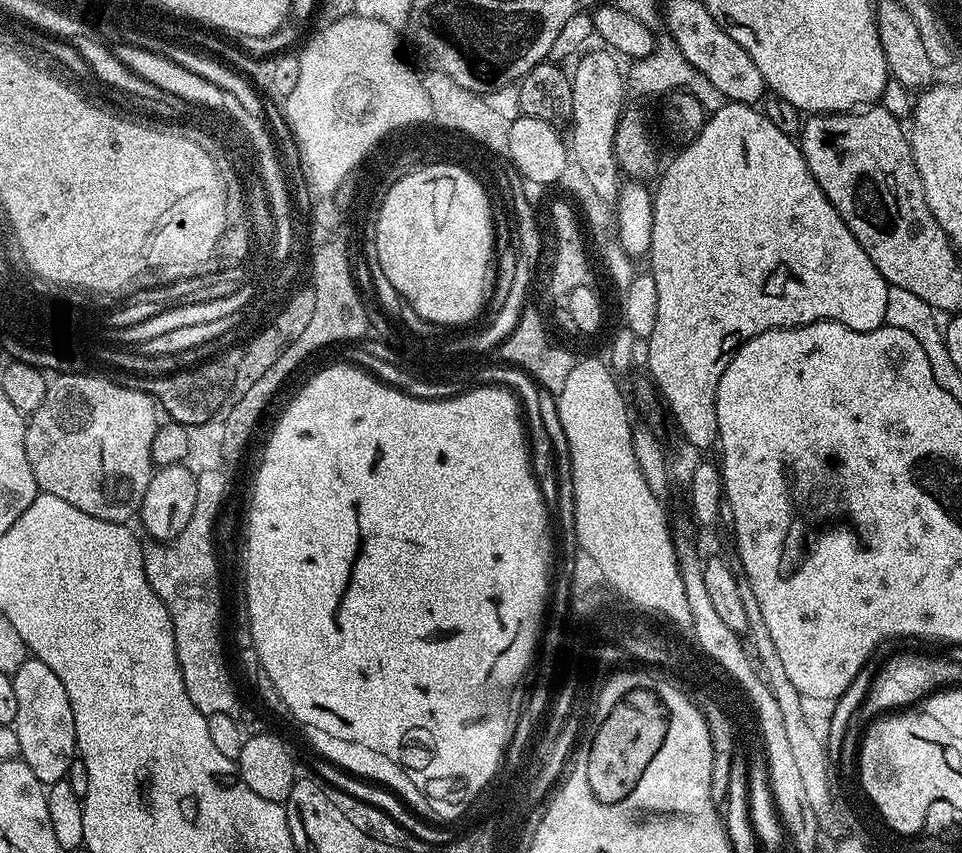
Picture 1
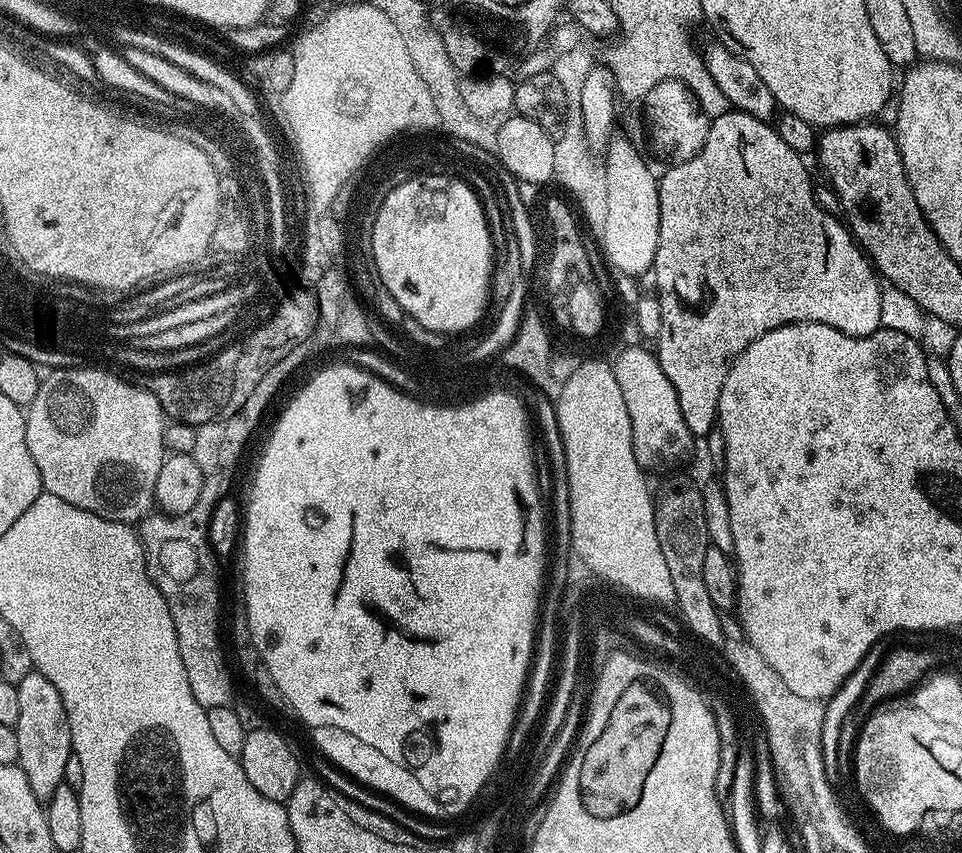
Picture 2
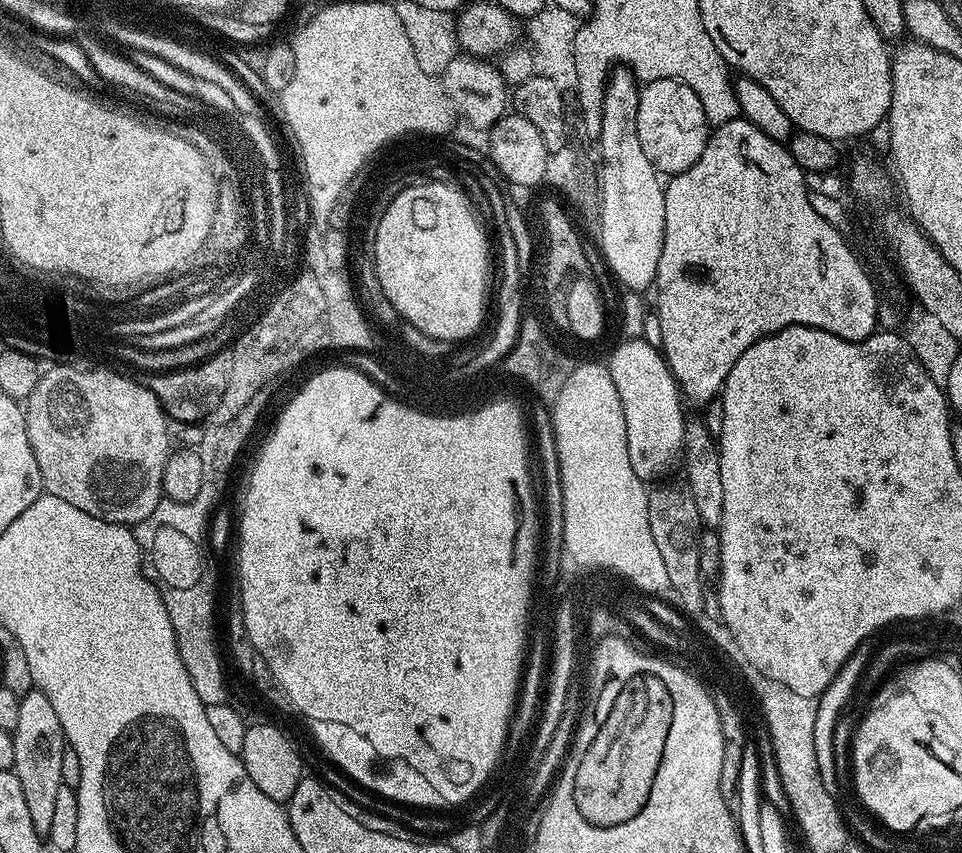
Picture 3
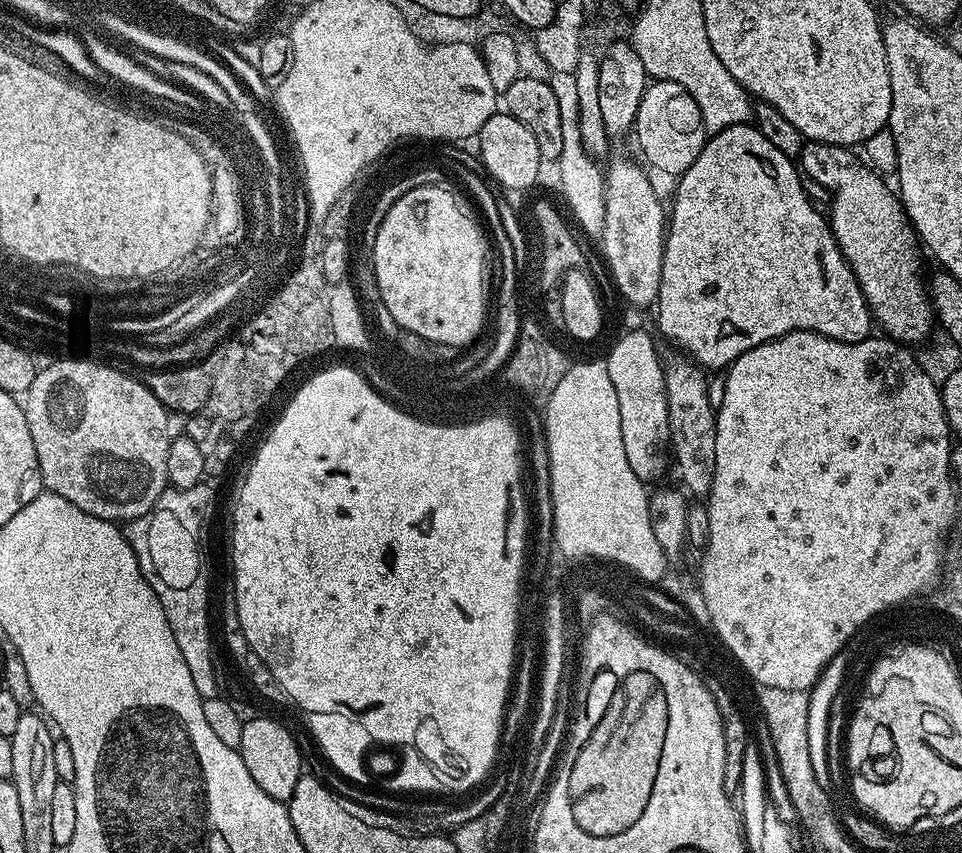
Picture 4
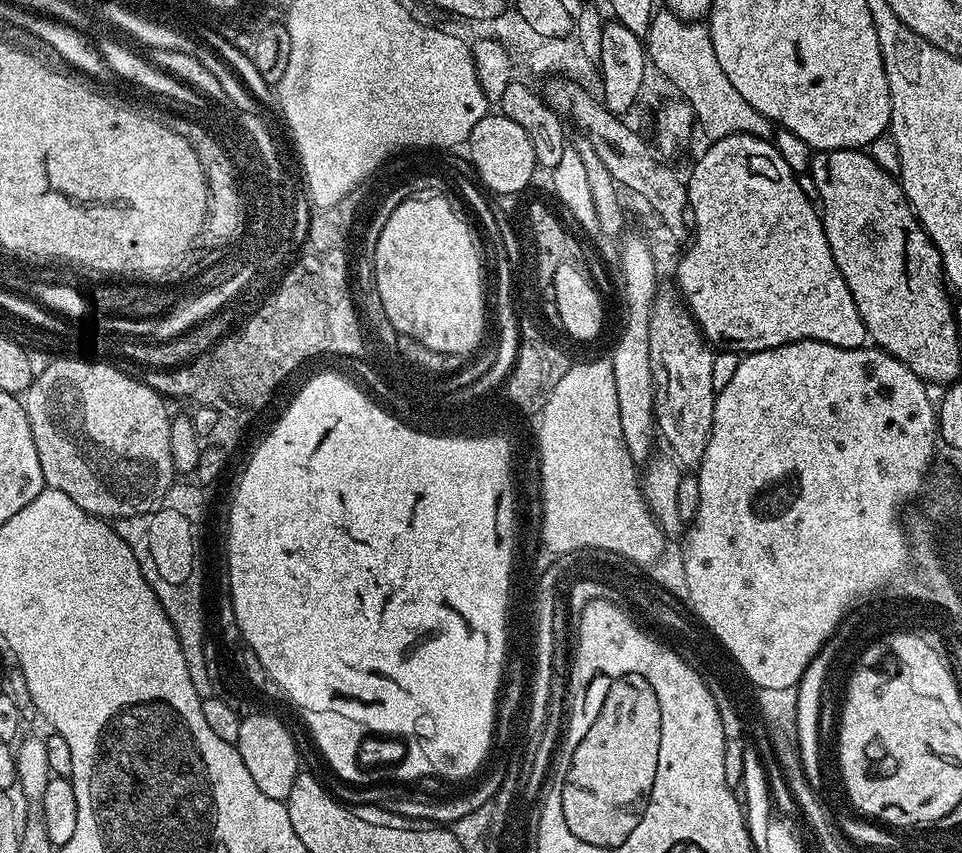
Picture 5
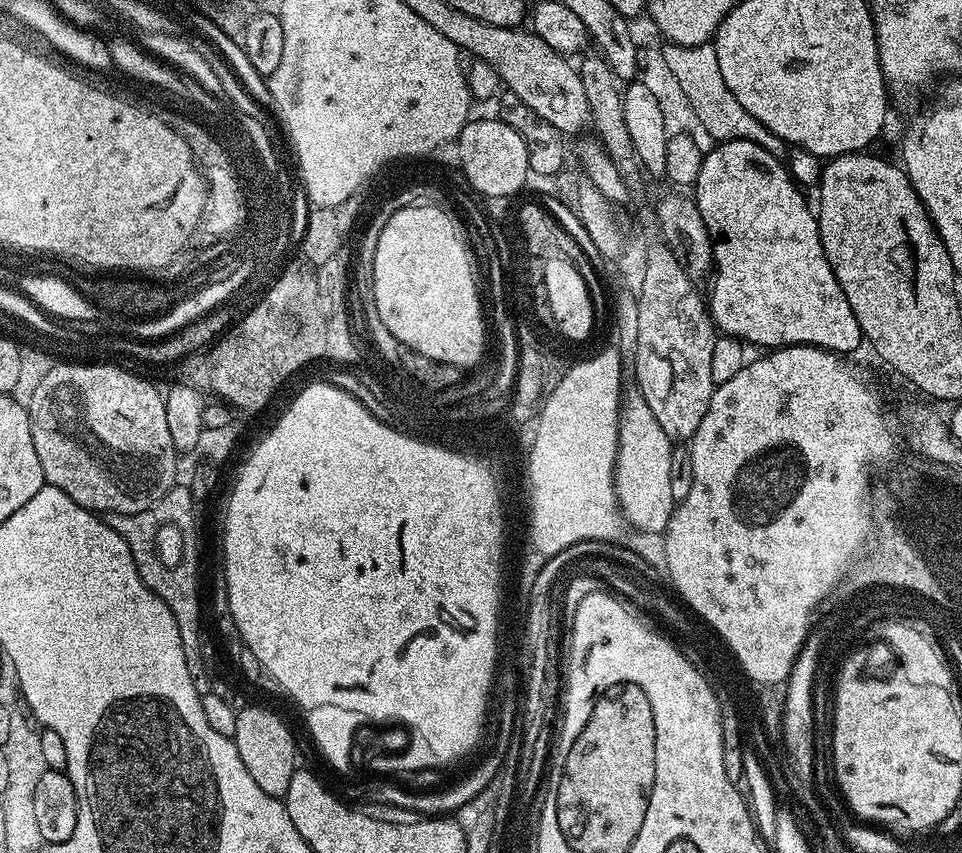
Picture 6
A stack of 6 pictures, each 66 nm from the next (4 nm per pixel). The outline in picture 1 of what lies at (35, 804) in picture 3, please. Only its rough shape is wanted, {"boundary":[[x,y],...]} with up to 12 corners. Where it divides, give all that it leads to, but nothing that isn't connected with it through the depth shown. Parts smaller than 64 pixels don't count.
{"boundary":[[35,658],[11,675],[20,759],[45,786],[77,759],[62,678]]}

